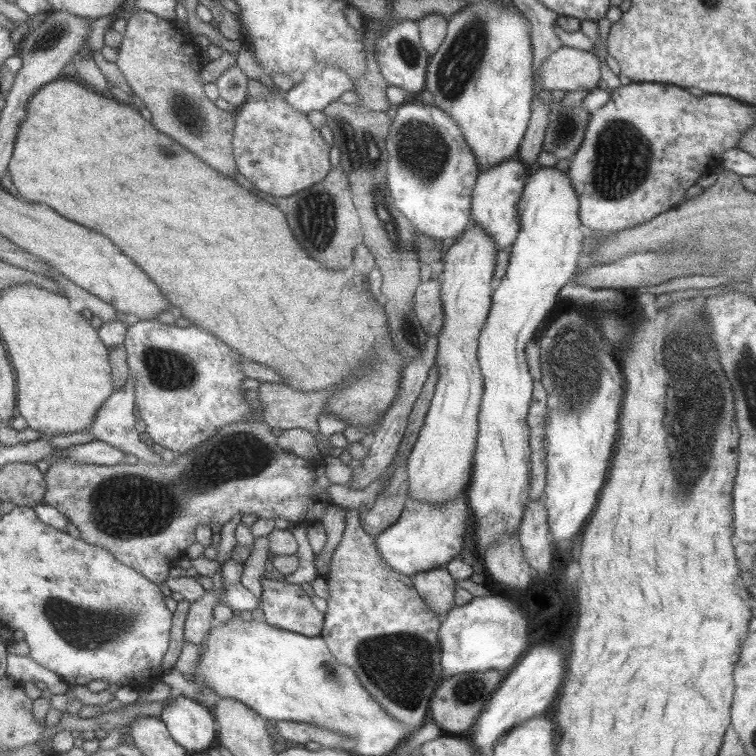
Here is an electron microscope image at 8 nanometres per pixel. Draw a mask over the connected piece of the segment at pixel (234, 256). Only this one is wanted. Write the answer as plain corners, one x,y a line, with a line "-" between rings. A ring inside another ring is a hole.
57,77
53,82
41,86
34,94
30,95
25,104
25,117
17,126
16,142
13,146
12,160
9,162
9,174
16,186
19,197
28,202
38,202
52,208
62,217
88,226
106,238
110,238
120,250
130,256
132,260
160,287
162,293
170,300
174,308
178,309
177,315
190,319
194,325
215,334
222,342
231,346
246,359
269,366
277,370
286,385
293,386
301,391
319,391
339,385
339,382
350,380
352,373
362,369
365,373
359,378
352,378
347,386
339,388
328,401
321,414
332,414
348,426
374,427
382,422
386,411
395,401
399,393
401,370
406,366
405,358
393,349
393,344
387,336
387,325
384,305
378,303
372,296
367,282
358,283
350,270
328,270
321,262
314,260
300,246
299,241
292,236
284,214
276,206
249,193
238,181
216,172
207,162
196,158
184,146
180,146
170,136
158,132
133,104
123,103
113,96
104,95
90,86
72,77

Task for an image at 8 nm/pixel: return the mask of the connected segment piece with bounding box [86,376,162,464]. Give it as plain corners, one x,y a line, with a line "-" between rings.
128,377
125,385
120,387
117,391
114,391
108,400
100,407
100,410
96,412
96,419
92,423
92,427
86,430
94,436
94,440
100,440
100,442
106,442
114,448
122,450
122,452
130,455
134,455
140,462
146,464
158,464
160,463
161,456
154,452
153,448
147,446
146,443
142,443
139,439
139,433
136,430
136,418
134,417
134,407
136,405
135,384
132,377

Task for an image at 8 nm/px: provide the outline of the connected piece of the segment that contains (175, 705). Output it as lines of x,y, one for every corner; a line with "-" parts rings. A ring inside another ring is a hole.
175,695
163,701
160,718
166,724
170,736
190,754
206,751
218,743
218,728
211,708
183,695

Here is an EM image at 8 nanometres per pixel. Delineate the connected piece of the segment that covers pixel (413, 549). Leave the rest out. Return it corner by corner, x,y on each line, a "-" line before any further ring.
466,490
439,505
424,504
409,498
398,520
374,539
376,550
384,562
400,574
415,575
417,572
444,567
461,554
468,516
470,509

